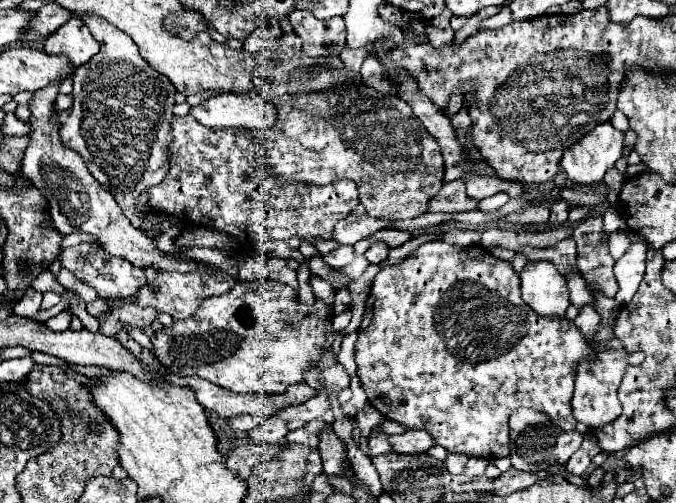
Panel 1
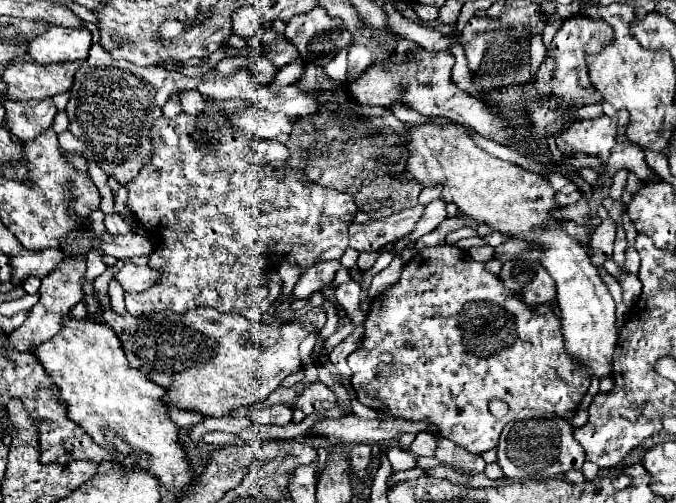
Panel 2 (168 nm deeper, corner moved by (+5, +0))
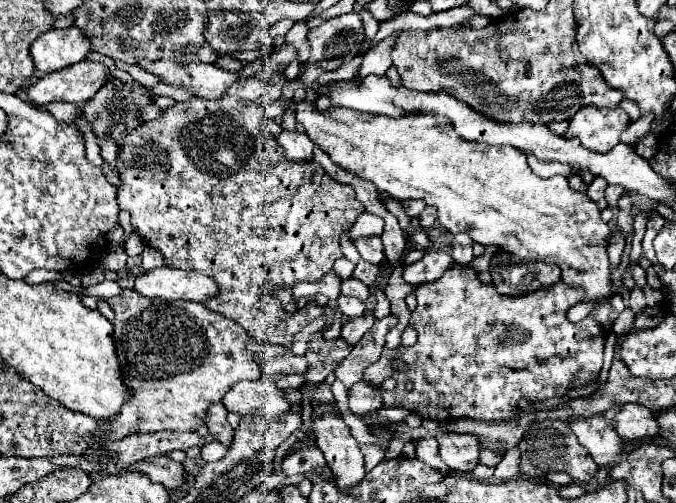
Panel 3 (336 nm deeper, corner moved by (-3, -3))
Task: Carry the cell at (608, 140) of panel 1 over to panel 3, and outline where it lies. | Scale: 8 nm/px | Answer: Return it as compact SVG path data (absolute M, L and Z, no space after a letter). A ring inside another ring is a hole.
M583 107L571 117L565 137L579 139L583 147L597 153L607 153L619 143L619 137L629 127L629 121L629 115L621 107Z

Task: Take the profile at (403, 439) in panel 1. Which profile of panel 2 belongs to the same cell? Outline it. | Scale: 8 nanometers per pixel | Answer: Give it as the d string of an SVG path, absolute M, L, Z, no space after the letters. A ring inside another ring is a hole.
M417 434L409 452L413 456L433 456L437 450L437 438L433 434Z

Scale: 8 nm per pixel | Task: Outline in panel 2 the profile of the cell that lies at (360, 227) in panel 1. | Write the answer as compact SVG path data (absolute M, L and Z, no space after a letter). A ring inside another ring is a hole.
M415 206L383 220L369 220L363 224L351 223L349 226L349 247L357 252L377 252L387 244L405 238L421 218L423 206Z

